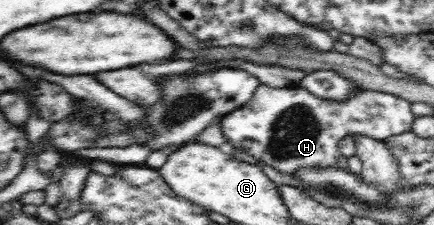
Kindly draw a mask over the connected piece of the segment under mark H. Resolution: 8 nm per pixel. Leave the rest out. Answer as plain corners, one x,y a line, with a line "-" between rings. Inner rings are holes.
260,82
246,104
220,116
219,125
225,143
229,143
233,149
251,151
250,155
281,175
293,176
303,169
336,169
349,173
348,159
339,149
339,143
344,138
361,136
386,142
389,137
412,130
415,118
411,111
411,103
390,93
355,88
345,99
337,101
317,97
299,86
278,88

